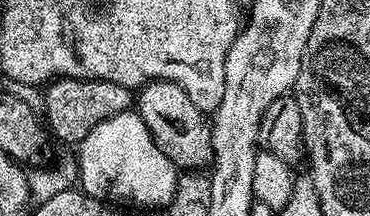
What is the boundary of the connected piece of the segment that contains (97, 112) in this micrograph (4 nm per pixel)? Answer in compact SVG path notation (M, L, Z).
M64 76L50 81L45 85L44 92L46 92L44 120L49 131L55 137L58 135L64 143L74 144L73 146L81 145L82 139L95 126L100 126L100 122L127 111L132 104L131 89L107 80L77 80Z

